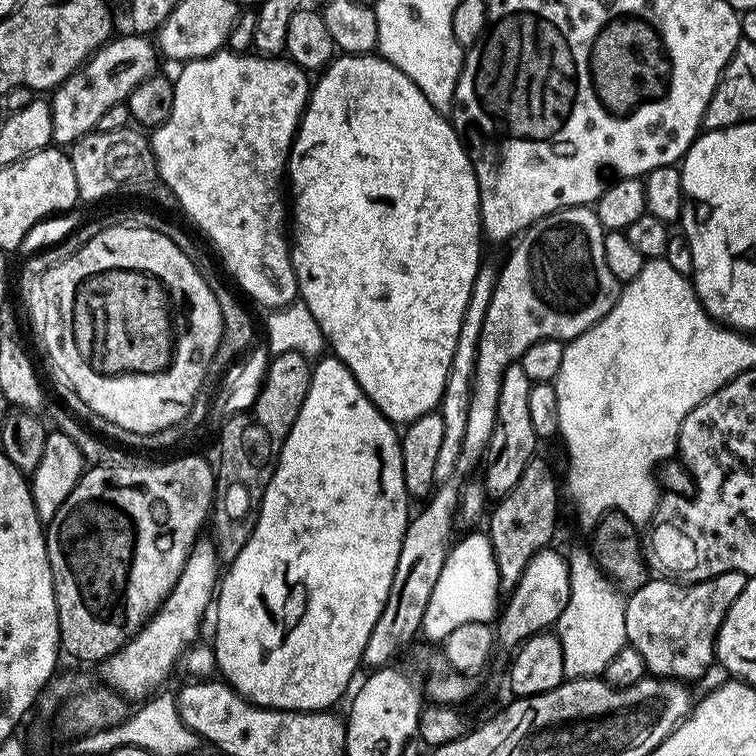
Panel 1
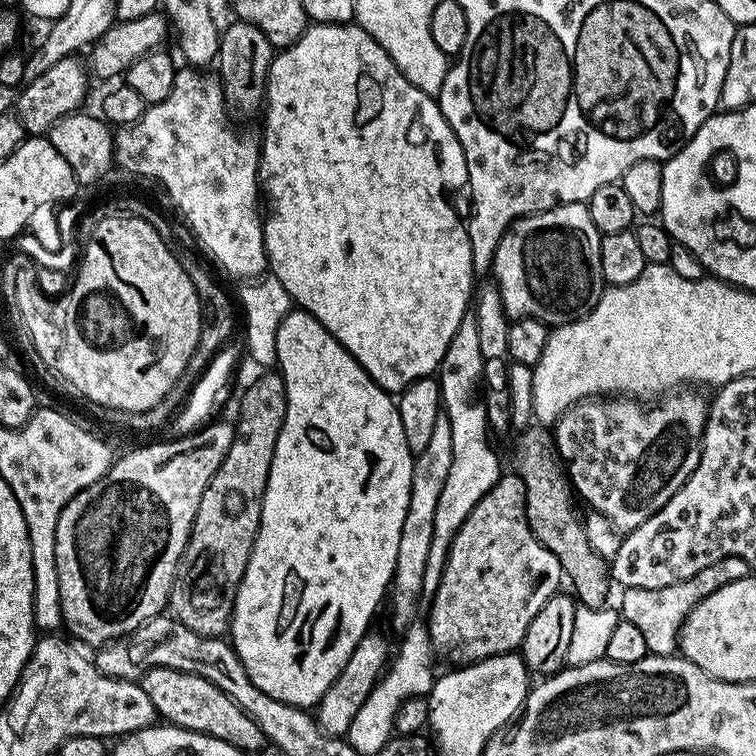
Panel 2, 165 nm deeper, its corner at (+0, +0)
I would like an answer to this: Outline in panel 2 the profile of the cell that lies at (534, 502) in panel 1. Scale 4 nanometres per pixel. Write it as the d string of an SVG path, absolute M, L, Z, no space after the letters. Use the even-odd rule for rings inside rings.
M508 474L501 475L500 481L486 493L482 498L482 502L478 502L478 506L468 516L462 526L462 530L458 532L452 543L451 551L448 552L447 566L444 568L444 574L440 579L440 586L436 591L436 595L431 597L430 604L432 604L432 610L428 614L429 617L427 616L426 618L433 649L439 655L441 652L442 655L449 656L454 662L452 664L456 666L469 665L494 655L515 653L523 645L526 632L530 630L530 624L534 622L534 618L546 606L546 602L550 602L550 598L561 591L560 580L562 584L564 579L564 571L558 562L558 558L554 558L554 554L550 554L550 550L546 550L546 546L542 546L542 542L538 542L538 538L532 532L531 525L528 524L528 498L522 478L515 474L509 474L509 476Z

